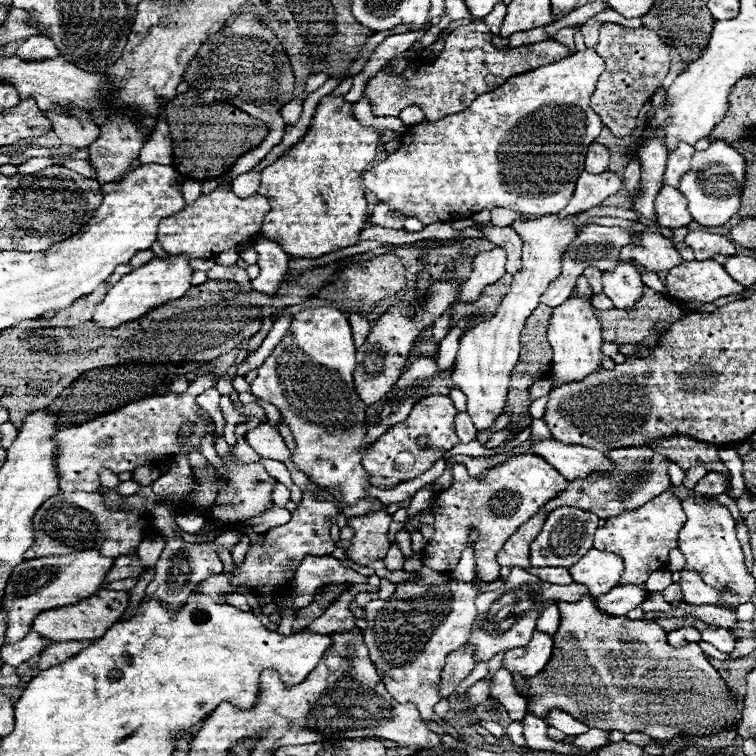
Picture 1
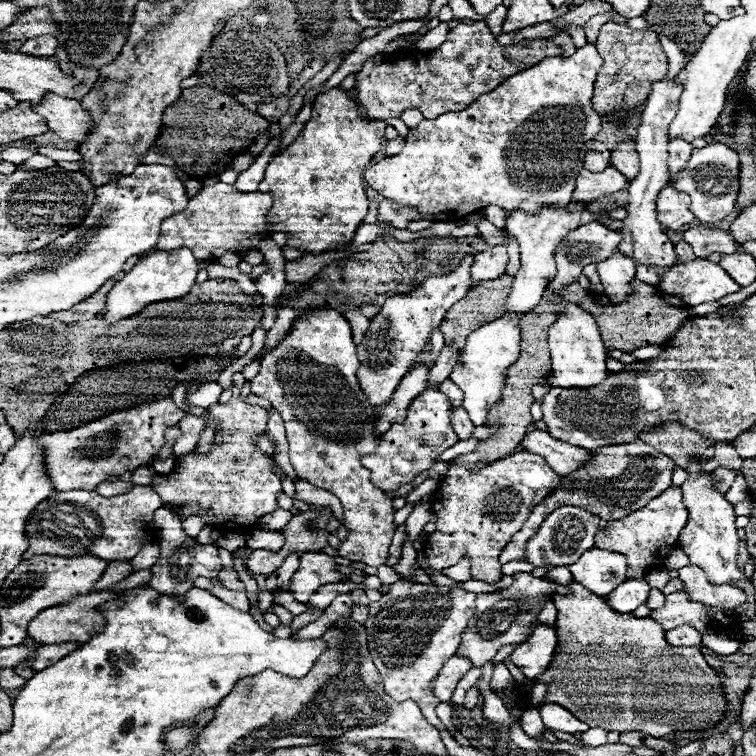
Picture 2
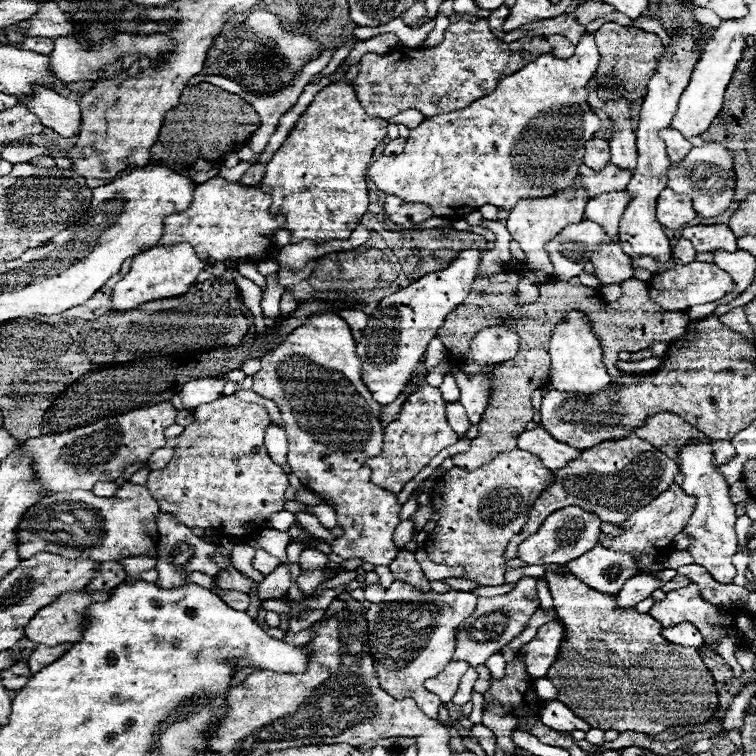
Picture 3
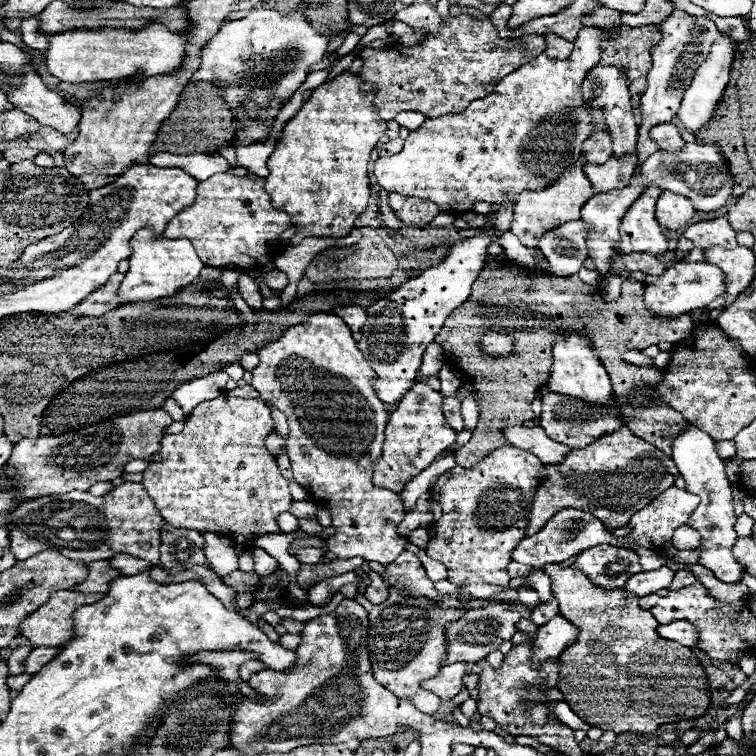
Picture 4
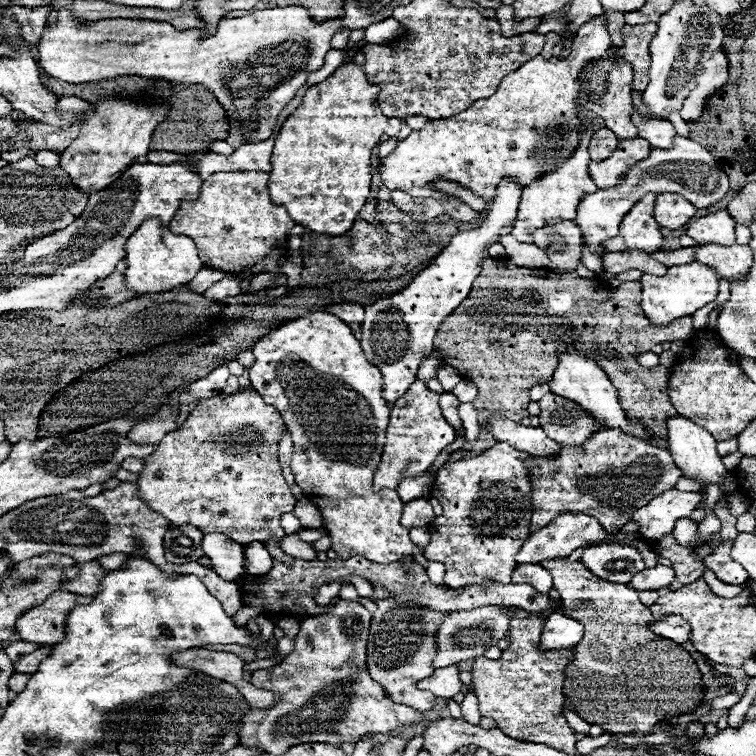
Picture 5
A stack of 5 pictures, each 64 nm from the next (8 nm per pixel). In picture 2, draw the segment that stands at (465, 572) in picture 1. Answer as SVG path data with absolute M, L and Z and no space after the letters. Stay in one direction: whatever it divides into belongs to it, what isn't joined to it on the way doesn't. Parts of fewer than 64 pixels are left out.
M464 556L464 558L462 558L458 564L454 564L452 568L442 570L442 574L448 576L448 578L452 578L452 580L456 580L456 582L466 582L466 580L472 578L472 576L470 576L470 560Z

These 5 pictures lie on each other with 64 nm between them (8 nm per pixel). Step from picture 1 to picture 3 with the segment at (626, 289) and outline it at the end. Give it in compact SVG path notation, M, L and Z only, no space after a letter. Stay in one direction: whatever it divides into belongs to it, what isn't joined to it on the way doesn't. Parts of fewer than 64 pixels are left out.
M618 240L608 246L600 246L598 252L592 256L592 264L596 268L596 276L604 286L608 284L622 284L624 280L632 278L632 268L630 268L632 258L622 252L622 246Z

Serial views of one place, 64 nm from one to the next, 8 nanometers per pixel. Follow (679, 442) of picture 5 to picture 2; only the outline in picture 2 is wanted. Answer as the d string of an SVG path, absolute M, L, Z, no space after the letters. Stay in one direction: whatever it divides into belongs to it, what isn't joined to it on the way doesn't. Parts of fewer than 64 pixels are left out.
M692 462L686 468L688 480L680 486L684 494L684 506L688 508L688 524L680 532L678 542L680 542L680 548L690 558L690 566L698 566L705 570L709 582L734 586L736 580L746 578L736 564L740 540L736 536L736 526L734 526L734 520L736 520L734 506L726 502L724 494L712 488L712 478L710 474L700 472L700 464L702 462Z

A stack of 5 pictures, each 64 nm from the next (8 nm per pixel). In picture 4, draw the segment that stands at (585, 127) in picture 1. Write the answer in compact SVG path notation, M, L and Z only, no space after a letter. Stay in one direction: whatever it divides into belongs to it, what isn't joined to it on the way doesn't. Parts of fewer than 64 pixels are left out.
M584 26L568 60L552 60L546 54L540 54L532 62L504 76L490 96L474 100L466 110L424 120L418 130L410 132L402 152L376 160L376 182L388 192L430 200L438 204L442 212L458 216L462 212L470 212L458 208L472 206L474 202L506 206L524 190L544 190L560 180L562 174L576 164L582 154L584 140L592 136L596 126L596 118L588 112L582 98L582 82L590 68L594 68L600 60L600 32L600 28Z

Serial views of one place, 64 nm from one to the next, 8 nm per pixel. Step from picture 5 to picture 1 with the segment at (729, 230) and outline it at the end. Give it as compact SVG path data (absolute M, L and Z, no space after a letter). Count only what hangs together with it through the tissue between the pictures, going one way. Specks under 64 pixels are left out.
M704 230L688 232L684 242L694 250L696 260L710 260L710 258L716 256L716 254L722 254L722 256L732 256L732 254L736 254L734 244L728 242L726 236L710 234L710 232L704 232Z

